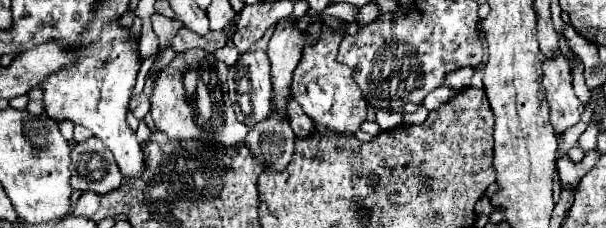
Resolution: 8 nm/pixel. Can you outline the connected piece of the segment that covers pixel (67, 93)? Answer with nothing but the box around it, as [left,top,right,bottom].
[40,22,146,178]

